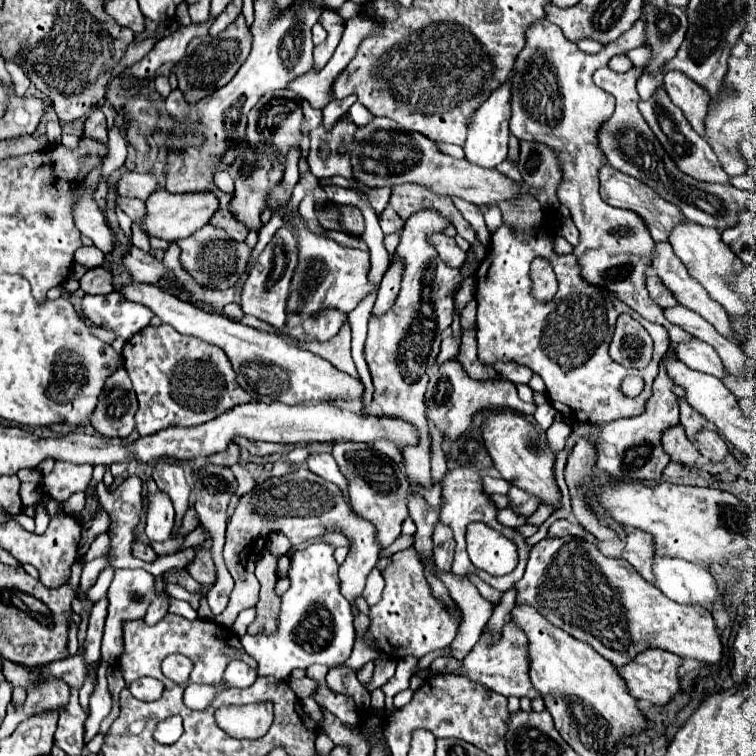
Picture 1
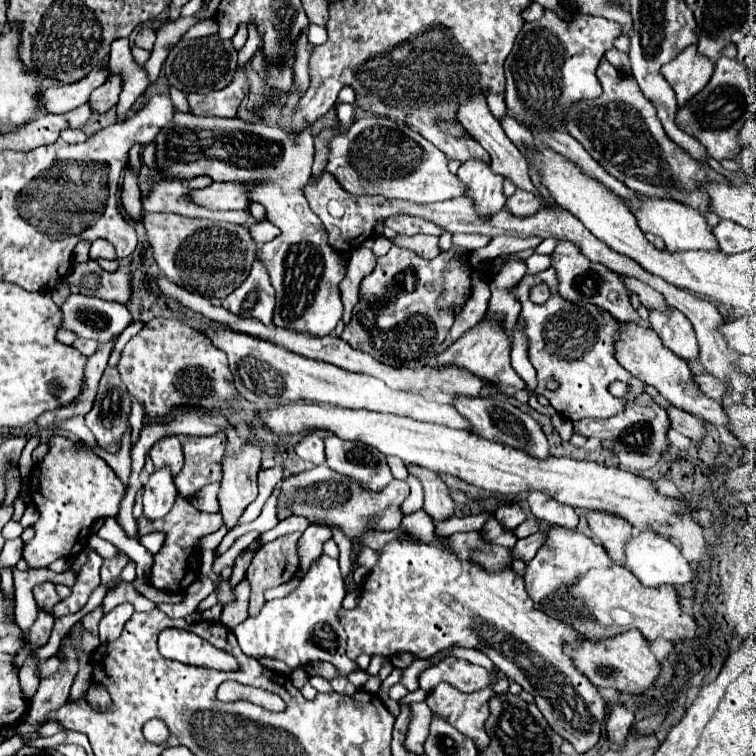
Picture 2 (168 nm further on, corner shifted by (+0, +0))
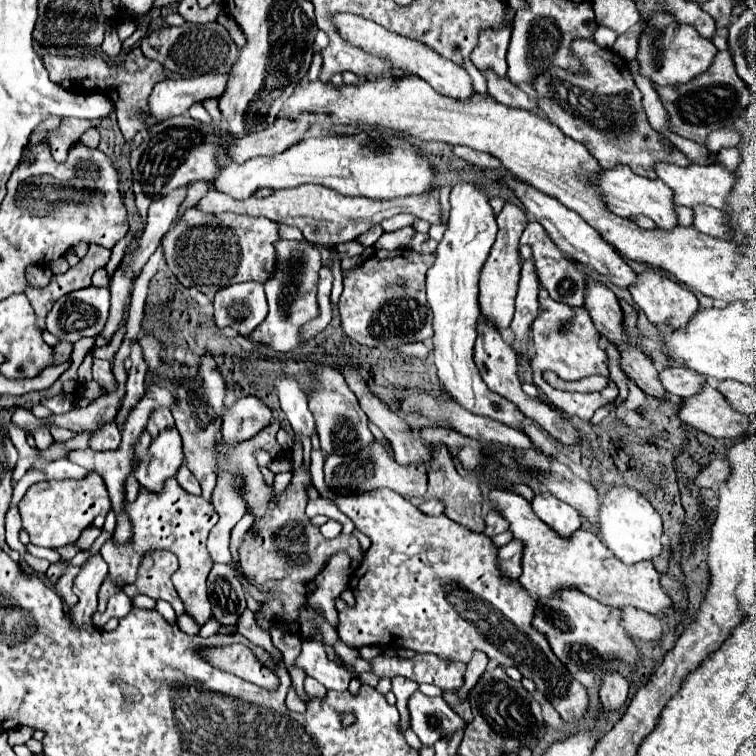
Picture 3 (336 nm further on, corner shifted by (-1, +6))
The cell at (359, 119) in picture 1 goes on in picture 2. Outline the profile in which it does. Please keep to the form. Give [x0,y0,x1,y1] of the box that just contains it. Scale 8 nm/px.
[336,104,354,132]

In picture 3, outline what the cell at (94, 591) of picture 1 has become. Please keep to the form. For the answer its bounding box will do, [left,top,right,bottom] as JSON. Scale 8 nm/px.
[8,726,34,747]

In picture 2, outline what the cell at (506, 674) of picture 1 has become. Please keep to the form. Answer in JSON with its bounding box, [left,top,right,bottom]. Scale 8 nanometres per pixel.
[418,658,492,692]

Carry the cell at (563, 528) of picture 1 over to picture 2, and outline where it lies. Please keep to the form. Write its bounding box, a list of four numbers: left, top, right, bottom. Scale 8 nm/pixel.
[510,532,542,562]

